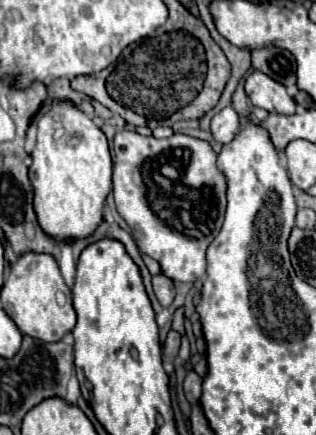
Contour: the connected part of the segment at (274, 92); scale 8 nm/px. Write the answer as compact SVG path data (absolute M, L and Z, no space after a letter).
M257 70L245 78L245 94L253 106L265 108L269 114L293 114L295 112L295 102L287 94L285 86L281 86L279 82L275 82L273 78Z

